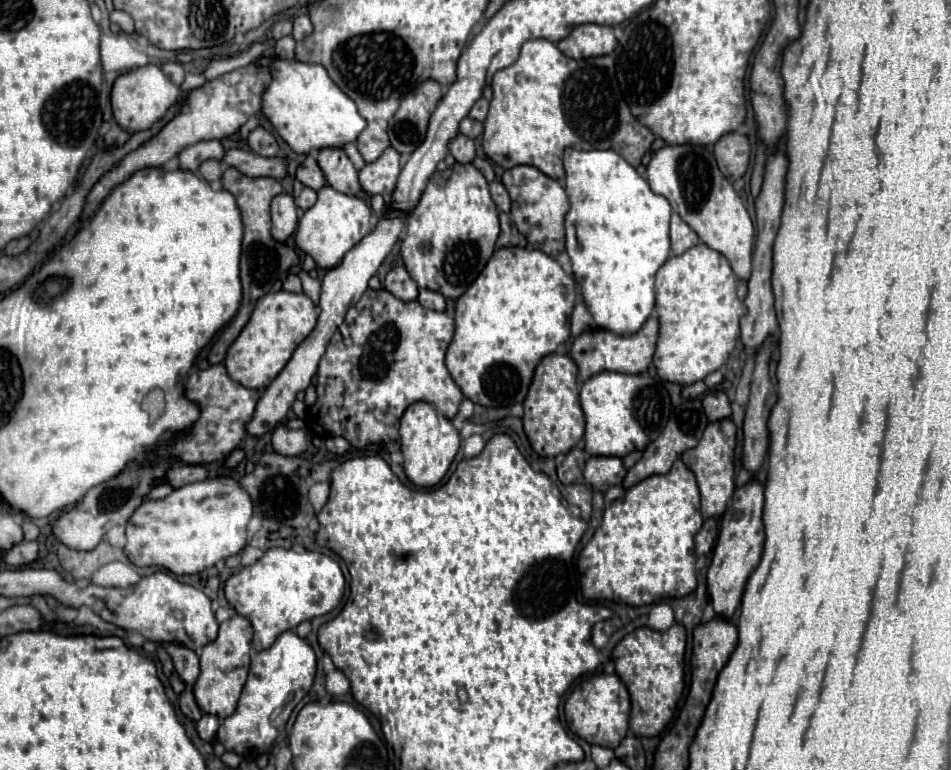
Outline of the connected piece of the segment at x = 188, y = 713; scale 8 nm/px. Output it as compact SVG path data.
M183 691L179 697L181 712L190 720L198 722L202 717L202 711L196 703L194 695L190 691Z

